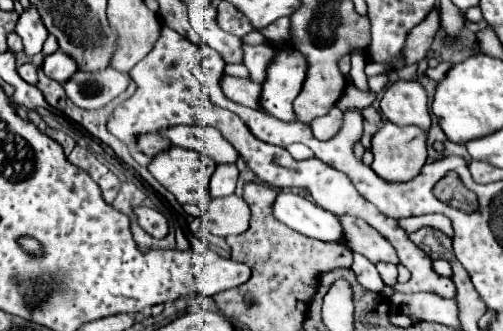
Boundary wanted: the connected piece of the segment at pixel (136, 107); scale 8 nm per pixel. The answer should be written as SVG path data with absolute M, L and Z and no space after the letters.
M162 27L160 39L156 41L154 49L138 63L132 67L130 77L136 83L136 91L132 97L122 101L108 117L108 131L118 137L122 143L126 145L136 145L138 135L144 133L158 133L166 127L176 127L176 125L208 125L208 127L216 127L232 145L234 149L240 153L240 157L244 157L246 165L254 171L254 175L270 185L270 187L300 187L306 189L314 203L334 215L352 215L352 217L360 217L364 219L368 225L372 225L376 231L380 231L398 251L400 263L412 273L410 281L404 285L394 285L394 289L398 293L418 293L418 291L430 291L430 293L438 293L444 297L456 297L456 287L452 283L452 279L448 277L440 277L432 271L432 261L430 257L418 249L418 245L414 245L408 239L408 233L398 225L396 219L382 215L372 203L366 203L366 199L362 199L358 195L358 191L354 189L354 185L350 183L350 179L334 169L328 167L326 163L322 163L320 159L306 159L306 161L294 161L290 157L290 153L284 147L276 147L270 143L264 143L260 139L256 139L250 129L242 123L242 119L226 109L216 107L210 97L206 95L206 91L200 87L200 83L196 81L196 77L190 71L188 61L192 59L192 55L196 53L196 45L192 45L188 39L184 39L182 35L178 35L174 29L170 27Z

